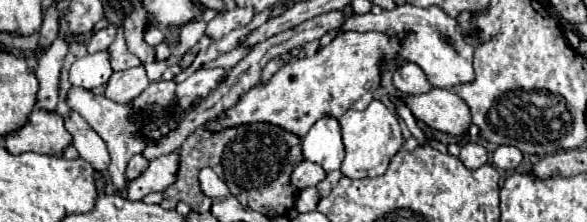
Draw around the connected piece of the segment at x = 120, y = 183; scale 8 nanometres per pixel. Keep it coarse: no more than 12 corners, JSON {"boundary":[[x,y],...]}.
{"boundary":[[71,88],[79,112],[109,148],[109,174],[121,190],[125,166],[145,150],[147,110]]}

